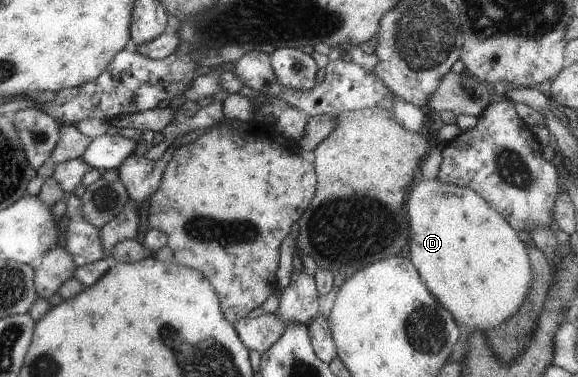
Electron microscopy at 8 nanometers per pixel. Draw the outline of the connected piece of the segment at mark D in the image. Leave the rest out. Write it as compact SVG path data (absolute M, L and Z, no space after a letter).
M417 177L408 190L405 202L410 231L408 257L436 301L470 331L495 328L514 315L527 296L531 265L525 243L518 238L517 231L510 227L507 219L492 209L481 195L464 186Z

